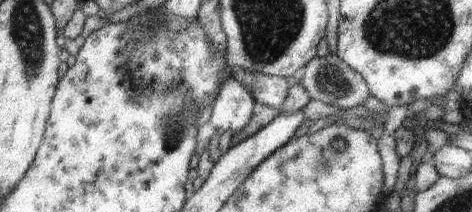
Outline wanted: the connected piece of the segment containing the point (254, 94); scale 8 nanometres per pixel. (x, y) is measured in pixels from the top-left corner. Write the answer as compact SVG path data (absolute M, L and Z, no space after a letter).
M254 74L256 77L252 87L251 97L255 102L279 110L286 100L289 85L285 78L267 77L263 74Z

